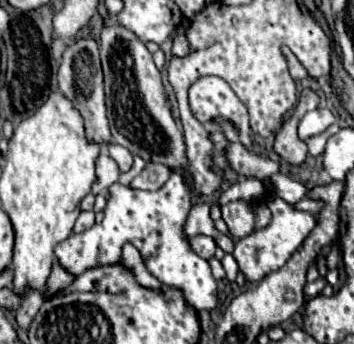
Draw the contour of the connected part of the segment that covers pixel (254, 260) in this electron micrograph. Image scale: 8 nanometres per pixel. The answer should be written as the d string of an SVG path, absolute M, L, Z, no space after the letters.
M274 193L268 195L264 199L264 203L272 211L270 225L266 229L260 229L260 231L256 229L252 235L240 239L236 243L234 253L232 253L232 255L236 255L236 261L238 261L240 271L250 281L260 281L260 277L264 277L264 273L270 273L270 271L280 269L292 257L292 253L304 243L304 239L314 231L314 227L318 225L318 219L316 219L314 213L294 209L292 205L288 205L284 199L280 199Z

